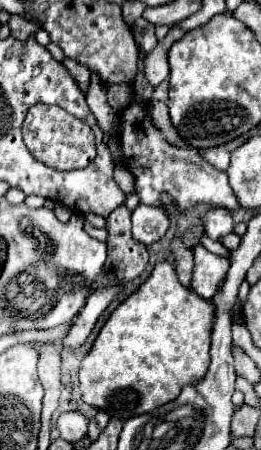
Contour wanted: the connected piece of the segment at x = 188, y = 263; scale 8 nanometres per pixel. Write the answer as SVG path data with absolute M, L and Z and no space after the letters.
M172 240L170 250L176 256L176 274L178 274L180 284L186 286L186 288L192 288L190 286L190 278L192 278L192 272L194 272L194 254L192 254L192 250L188 250L180 240Z

